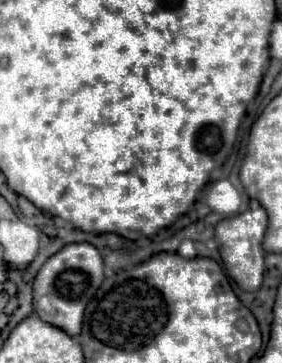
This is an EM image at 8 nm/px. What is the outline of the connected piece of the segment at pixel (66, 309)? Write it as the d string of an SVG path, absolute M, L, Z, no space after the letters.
M71 243L55 253L41 267L33 279L33 311L41 321L63 329L67 335L79 335L83 323L83 311L89 299L103 283L103 261L99 251L89 243Z

